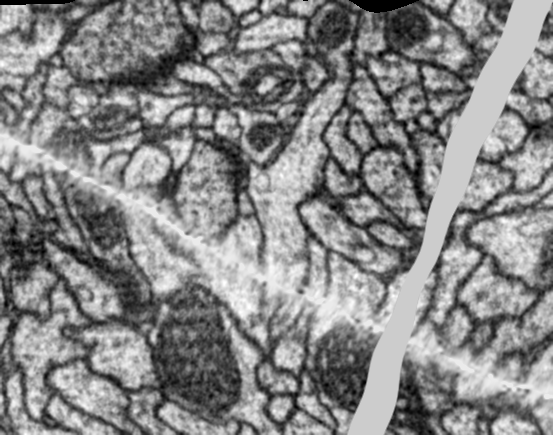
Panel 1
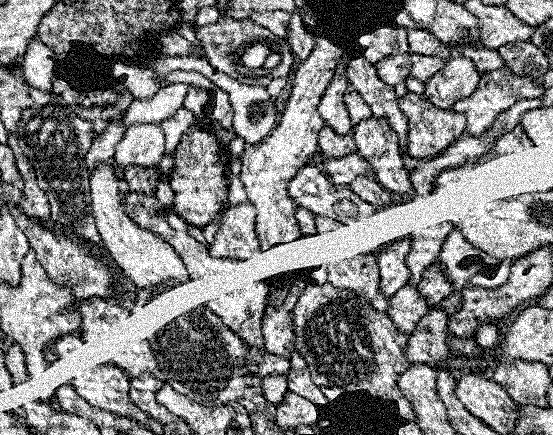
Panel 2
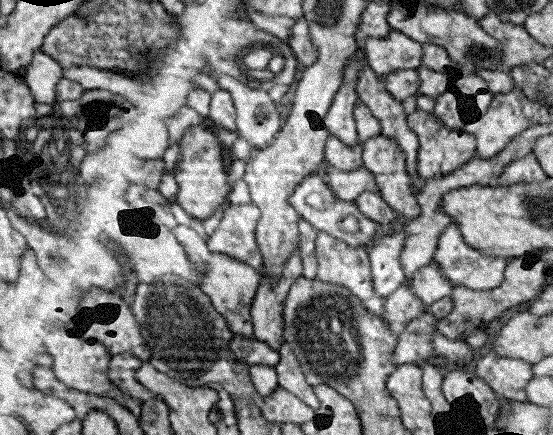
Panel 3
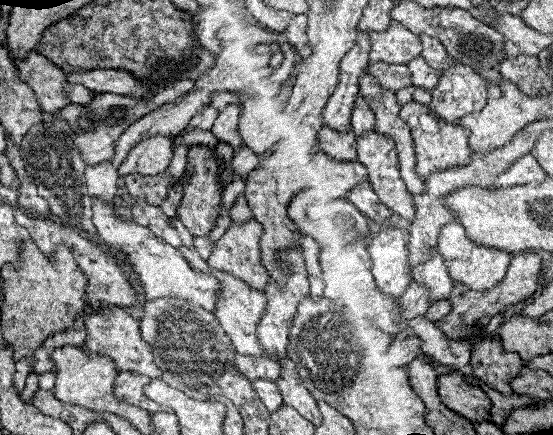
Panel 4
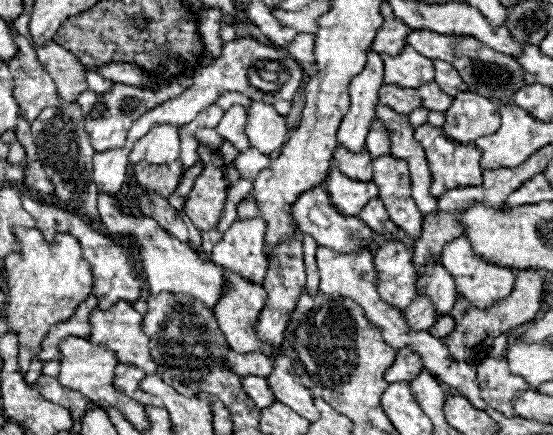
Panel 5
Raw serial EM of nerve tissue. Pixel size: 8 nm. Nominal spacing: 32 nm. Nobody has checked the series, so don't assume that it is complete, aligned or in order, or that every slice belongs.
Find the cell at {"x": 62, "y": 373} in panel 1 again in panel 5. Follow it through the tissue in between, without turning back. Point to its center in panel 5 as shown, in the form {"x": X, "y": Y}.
{"x": 85, "y": 368}

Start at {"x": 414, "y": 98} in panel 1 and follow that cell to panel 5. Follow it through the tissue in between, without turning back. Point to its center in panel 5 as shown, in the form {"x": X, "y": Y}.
{"x": 403, "y": 101}

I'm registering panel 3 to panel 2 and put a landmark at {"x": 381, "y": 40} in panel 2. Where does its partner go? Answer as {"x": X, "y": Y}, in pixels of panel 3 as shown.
{"x": 392, "y": 54}

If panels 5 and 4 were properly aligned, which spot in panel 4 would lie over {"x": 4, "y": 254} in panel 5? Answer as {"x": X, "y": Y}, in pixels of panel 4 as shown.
{"x": 0, "y": 262}

